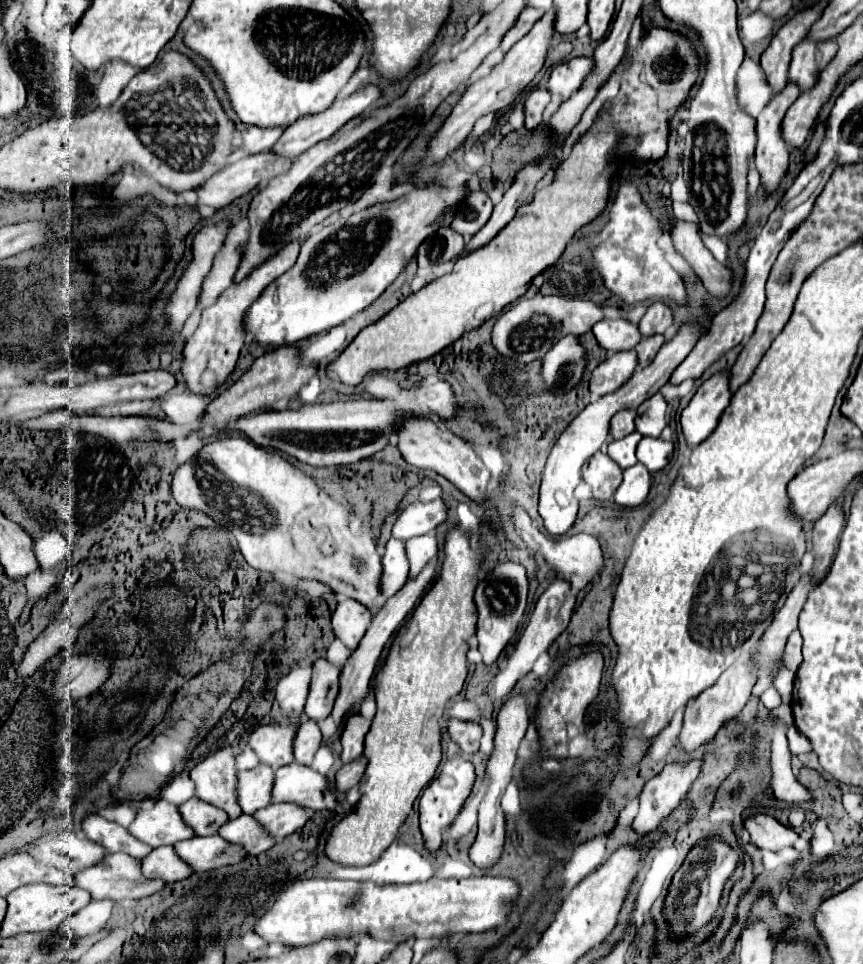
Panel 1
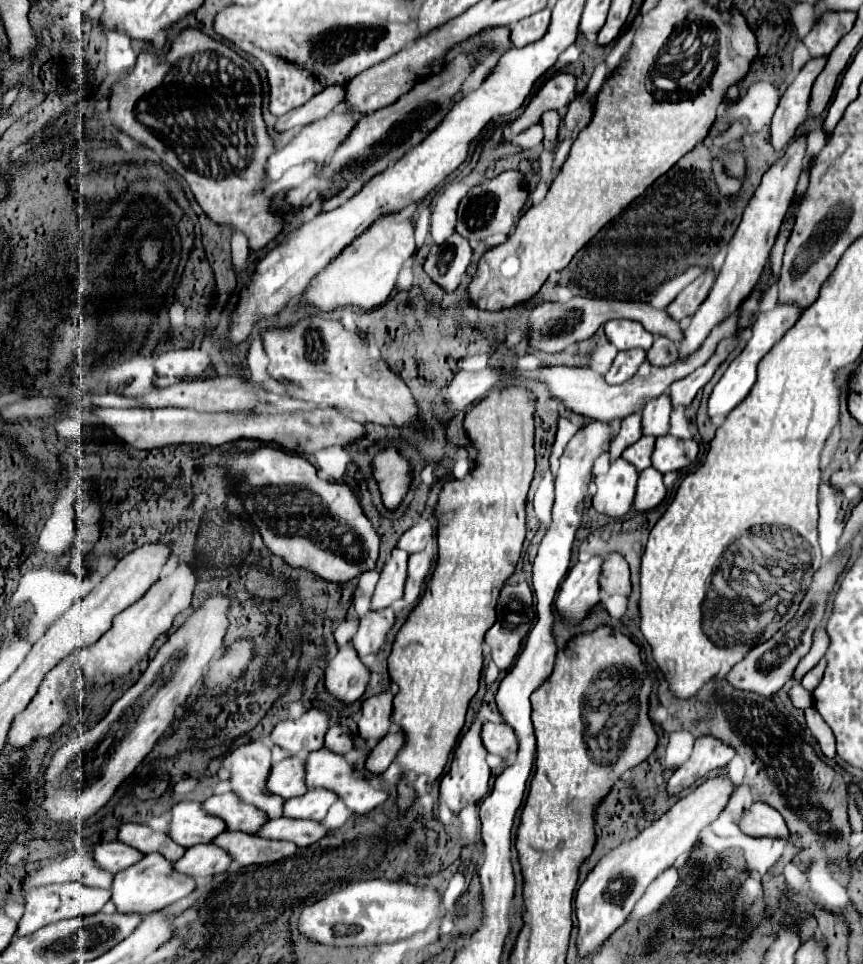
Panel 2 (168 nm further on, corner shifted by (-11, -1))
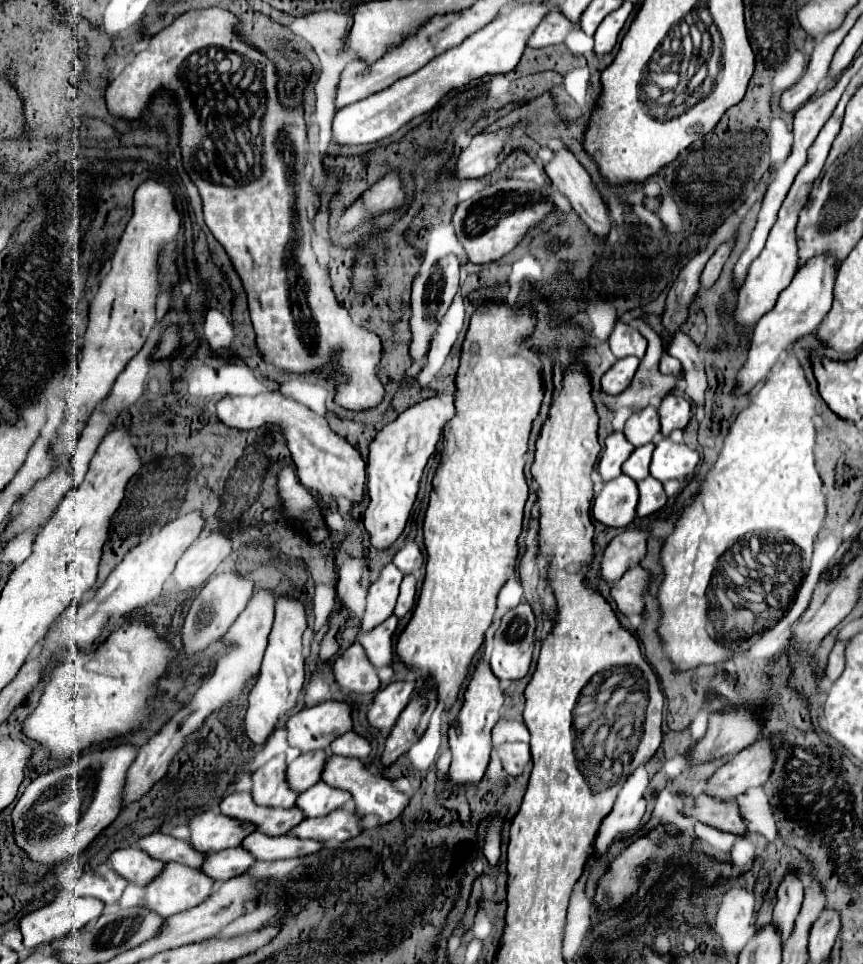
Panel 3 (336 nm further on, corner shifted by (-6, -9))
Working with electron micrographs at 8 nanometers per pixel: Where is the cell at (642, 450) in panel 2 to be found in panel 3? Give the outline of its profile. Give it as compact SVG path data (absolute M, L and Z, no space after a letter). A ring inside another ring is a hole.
M648 443L644 447L634 449L634 453L630 455L630 459L622 465L622 471L626 475L630 475L634 481L642 481L650 475L648 467L650 467L650 459L652 459L652 451L654 451L654 443Z

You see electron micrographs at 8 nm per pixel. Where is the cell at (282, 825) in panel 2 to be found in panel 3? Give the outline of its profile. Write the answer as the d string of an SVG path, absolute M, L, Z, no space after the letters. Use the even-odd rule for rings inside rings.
M336 809L334 813L328 813L326 817L304 819L298 827L290 831L290 835L296 835L302 839L316 839L324 843L346 841L346 839L358 837L360 833L362 833L360 817L346 809Z

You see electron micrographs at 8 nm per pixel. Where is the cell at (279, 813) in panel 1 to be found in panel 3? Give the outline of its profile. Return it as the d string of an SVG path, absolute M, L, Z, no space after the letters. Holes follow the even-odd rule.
M318 781L314 787L306 789L298 795L296 807L300 807L306 817L322 817L340 809L346 801L350 801L350 793L344 789L334 789L324 781Z

